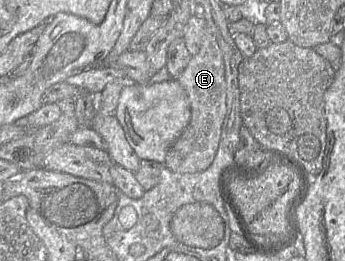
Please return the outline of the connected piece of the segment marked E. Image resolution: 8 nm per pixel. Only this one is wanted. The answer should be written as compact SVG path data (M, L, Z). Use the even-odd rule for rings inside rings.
M206 30L203 36L199 52L192 56L176 80L188 96L191 119L167 152L163 165L175 173L202 172L212 164L216 156L227 112L227 87L223 55L215 36L209 30Z

